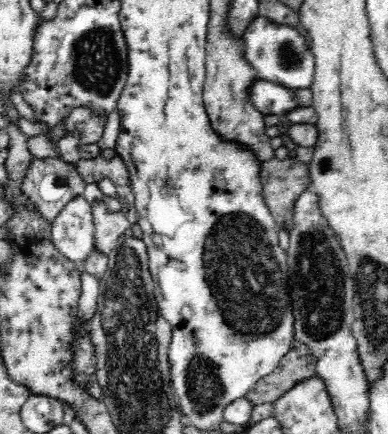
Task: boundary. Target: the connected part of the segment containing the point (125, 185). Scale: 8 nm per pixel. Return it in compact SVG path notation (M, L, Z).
M103 156L80 160L75 164L76 170L85 181L85 184L98 183L102 178L108 178L113 182L118 194L128 202L129 210L125 213L129 224L134 225L138 220L135 205L135 195L132 193L130 175L125 163L117 156L106 159Z

